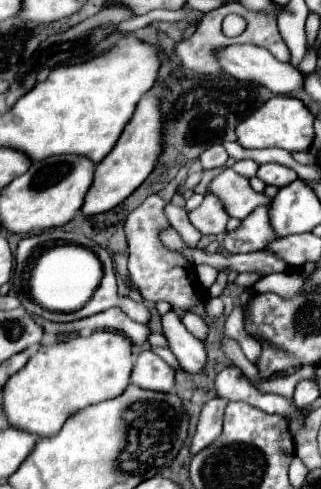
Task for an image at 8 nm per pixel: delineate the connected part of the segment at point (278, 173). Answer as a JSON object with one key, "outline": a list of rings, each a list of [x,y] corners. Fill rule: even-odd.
{"outline":[[[266,163],[266,165],[260,165],[258,173],[256,173],[266,185],[274,185],[274,187],[284,187],[292,181],[298,179],[298,175],[284,167],[284,165],[278,165],[278,163]]]}

